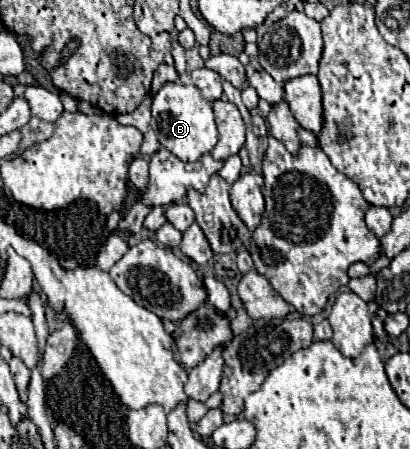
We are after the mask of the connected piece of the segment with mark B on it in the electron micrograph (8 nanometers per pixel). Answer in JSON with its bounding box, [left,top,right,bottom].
[151,82,217,162]

